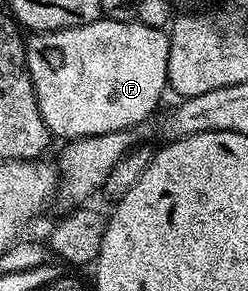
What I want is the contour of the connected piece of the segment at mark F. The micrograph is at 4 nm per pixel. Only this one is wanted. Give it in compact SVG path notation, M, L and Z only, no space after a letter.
M106 18L94 20L80 28L62 28L56 32L36 32L26 37L27 69L33 82L41 118L52 137L60 141L76 140L78 136L96 136L136 128L156 115L155 107L168 91L170 35L162 28L145 26L139 20L113 22Z

